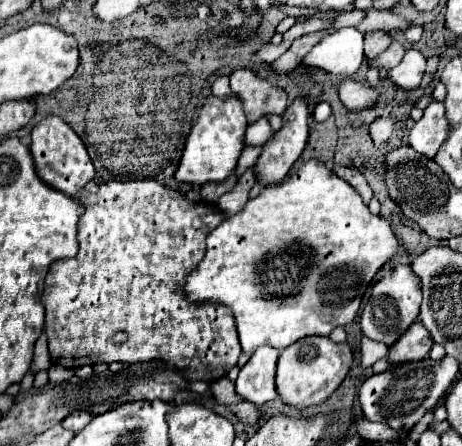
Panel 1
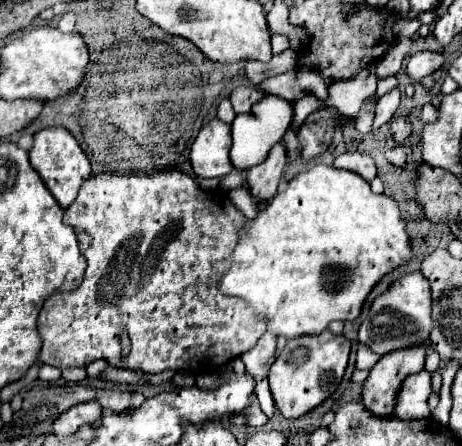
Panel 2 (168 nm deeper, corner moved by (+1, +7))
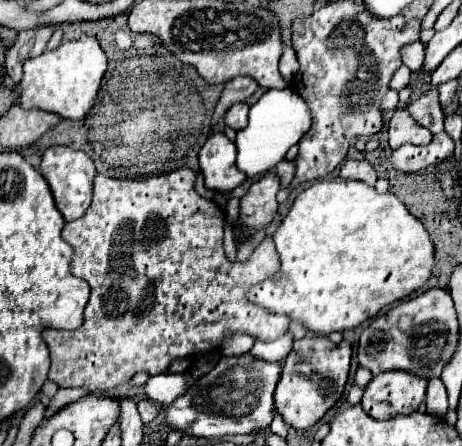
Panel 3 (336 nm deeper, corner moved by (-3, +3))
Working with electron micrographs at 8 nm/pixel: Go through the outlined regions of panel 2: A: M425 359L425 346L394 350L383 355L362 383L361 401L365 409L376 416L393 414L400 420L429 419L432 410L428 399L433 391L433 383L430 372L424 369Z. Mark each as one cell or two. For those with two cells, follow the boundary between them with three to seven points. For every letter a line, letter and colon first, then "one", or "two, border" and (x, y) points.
A: two, border (423, 369), (413, 372), (401, 383), (397, 391), (396, 403), (392, 410), (393, 413)

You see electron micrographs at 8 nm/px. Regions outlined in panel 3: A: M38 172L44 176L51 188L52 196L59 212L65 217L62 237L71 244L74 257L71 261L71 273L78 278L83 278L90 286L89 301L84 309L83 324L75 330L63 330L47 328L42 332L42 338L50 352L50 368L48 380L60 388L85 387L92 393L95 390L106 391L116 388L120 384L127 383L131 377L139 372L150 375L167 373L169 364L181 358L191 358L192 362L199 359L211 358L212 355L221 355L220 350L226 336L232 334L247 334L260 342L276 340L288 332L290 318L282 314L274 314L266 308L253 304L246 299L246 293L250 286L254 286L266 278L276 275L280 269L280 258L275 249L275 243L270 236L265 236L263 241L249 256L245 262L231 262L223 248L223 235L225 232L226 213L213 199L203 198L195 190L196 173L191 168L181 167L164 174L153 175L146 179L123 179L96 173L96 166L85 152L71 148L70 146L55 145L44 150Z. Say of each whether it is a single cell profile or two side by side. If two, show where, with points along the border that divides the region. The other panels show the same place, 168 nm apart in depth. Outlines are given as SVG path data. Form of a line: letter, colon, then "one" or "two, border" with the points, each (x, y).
A: two, border (96, 173), (93, 178), (90, 204), (78, 217), (66, 221)

